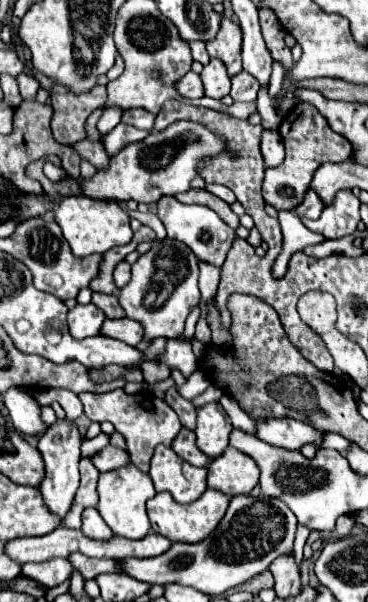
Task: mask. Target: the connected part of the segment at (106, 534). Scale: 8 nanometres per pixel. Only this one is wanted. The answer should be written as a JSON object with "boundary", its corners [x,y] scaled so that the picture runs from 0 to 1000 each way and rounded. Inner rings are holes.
{"boundary":[[[236,844],[226,850],[226,874],[220,874],[220,884],[247,894],[247,897],[302,897],[307,894],[307,884],[302,877],[280,867],[274,854],[258,847],[258,844]]]}

